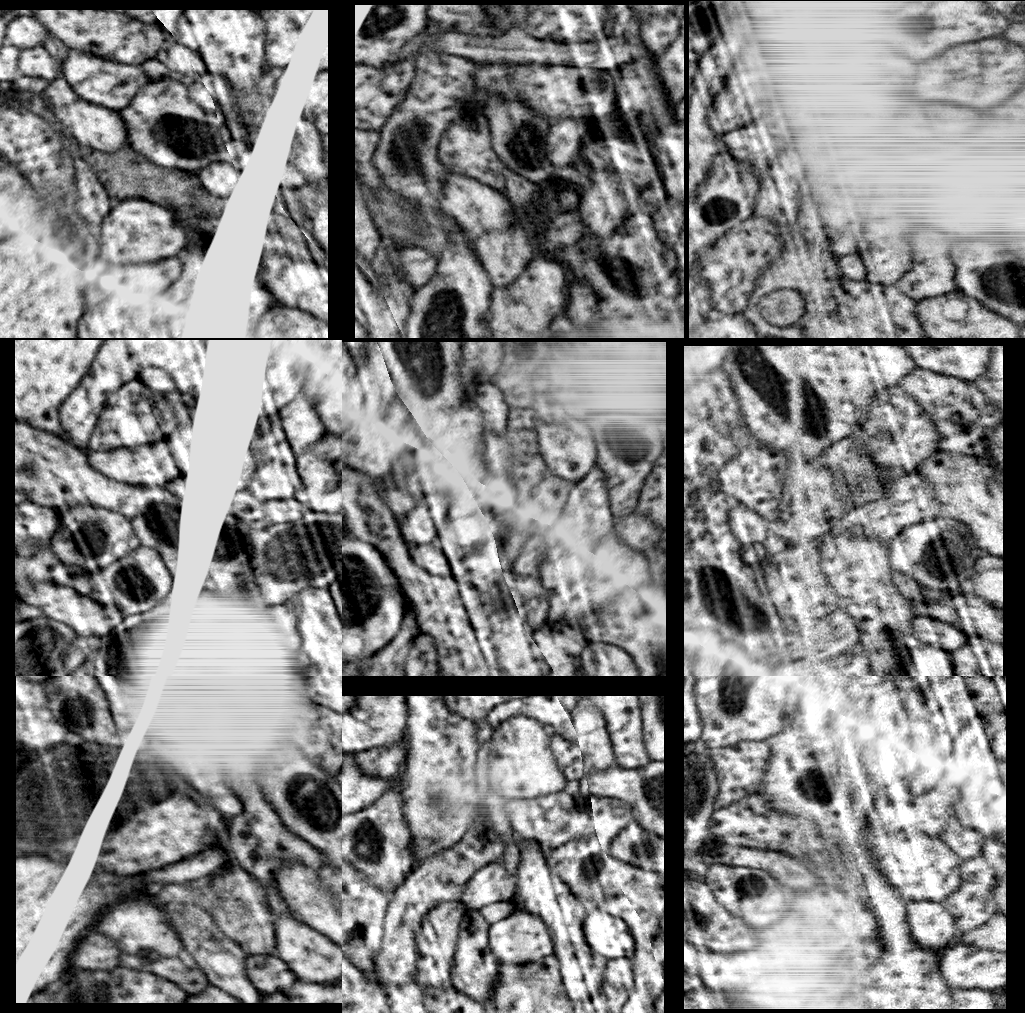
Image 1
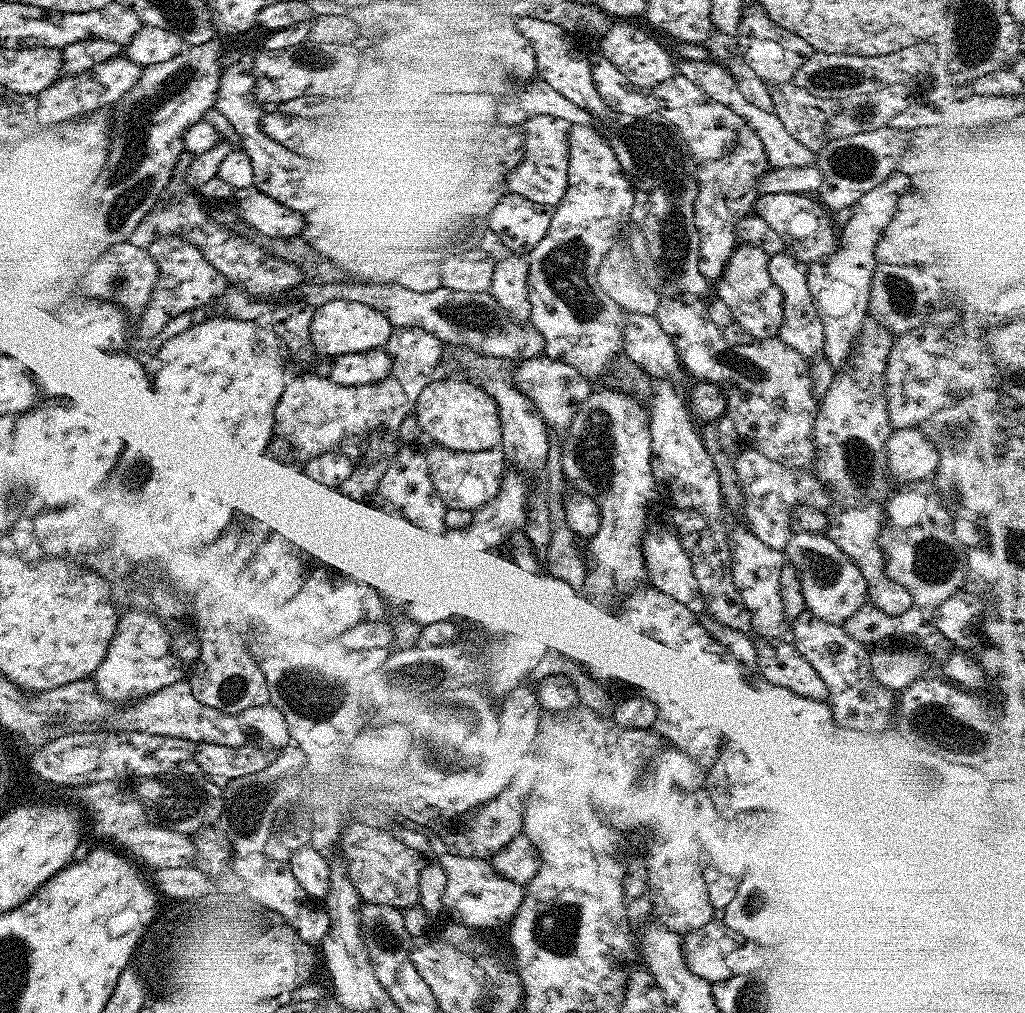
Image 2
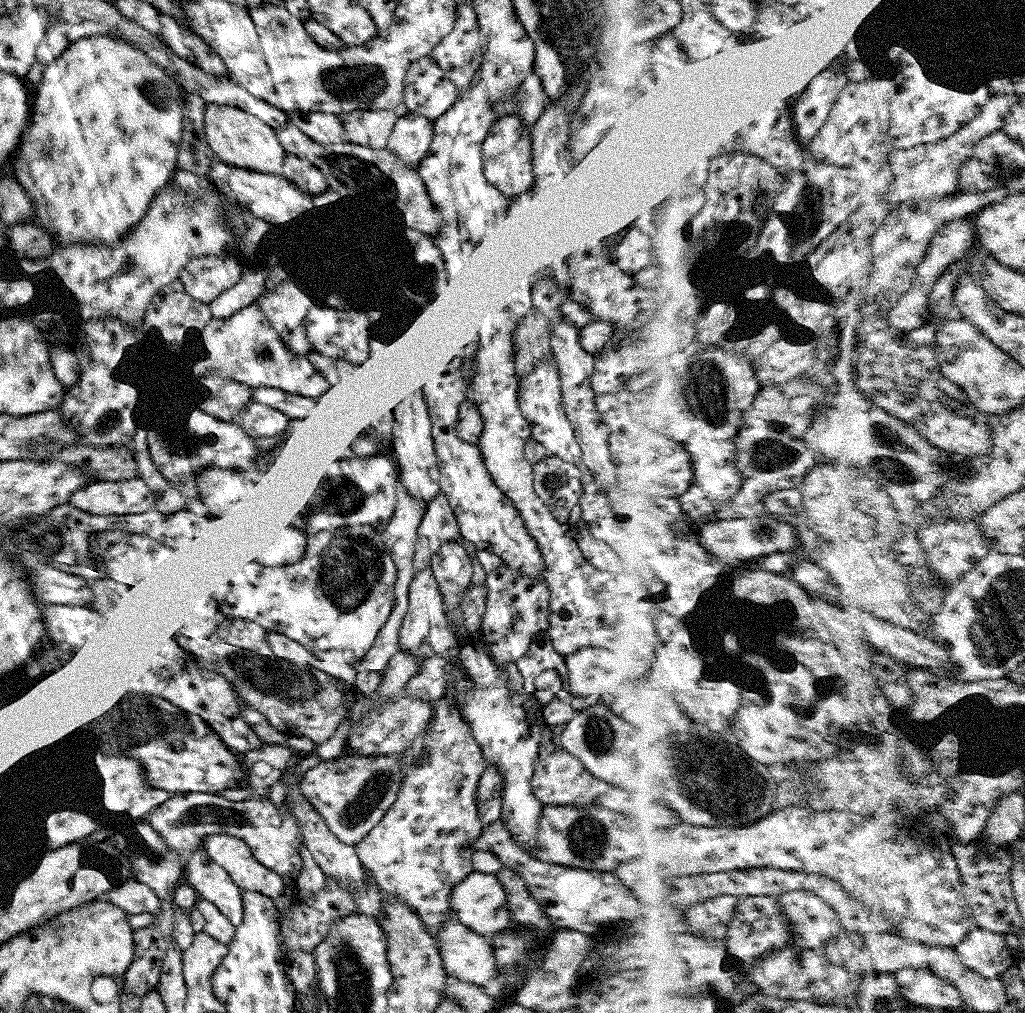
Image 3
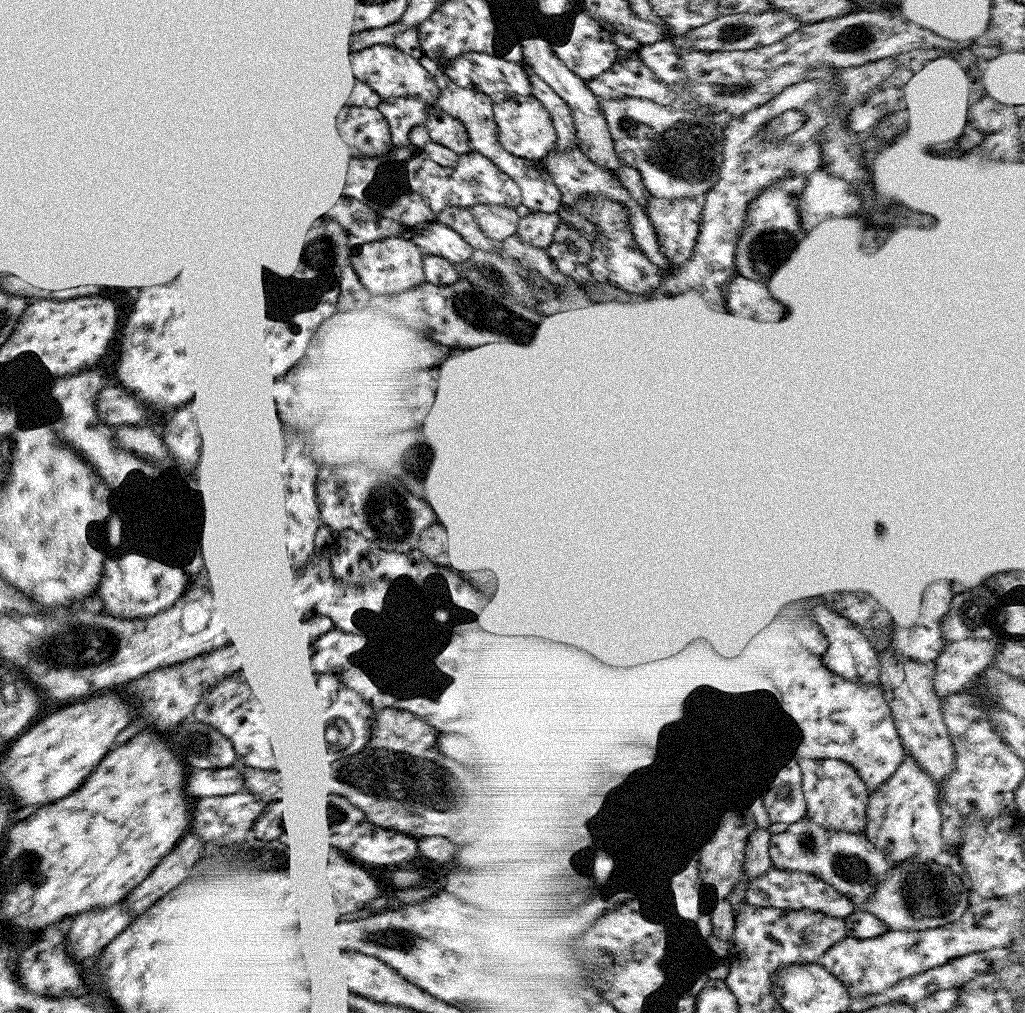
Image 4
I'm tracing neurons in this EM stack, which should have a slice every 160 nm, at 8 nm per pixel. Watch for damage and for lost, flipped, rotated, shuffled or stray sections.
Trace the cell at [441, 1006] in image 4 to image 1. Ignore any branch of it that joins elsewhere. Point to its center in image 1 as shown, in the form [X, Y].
[316, 959]

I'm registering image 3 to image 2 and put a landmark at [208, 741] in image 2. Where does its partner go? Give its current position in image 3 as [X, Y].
[63, 478]

